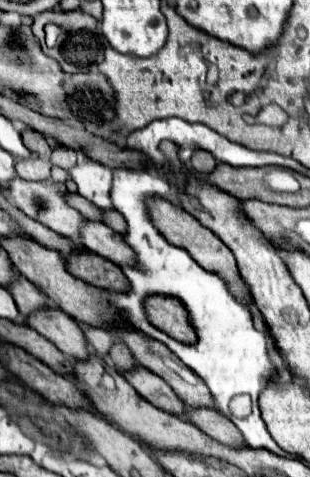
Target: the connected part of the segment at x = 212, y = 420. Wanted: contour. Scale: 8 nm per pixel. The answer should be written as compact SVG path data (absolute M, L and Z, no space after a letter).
M187 406L187 416L183 416L183 420L191 422L193 426L199 426L205 434L211 434L215 440L219 440L223 444L243 446L243 438L239 434L239 430L235 428L235 424L213 408Z

